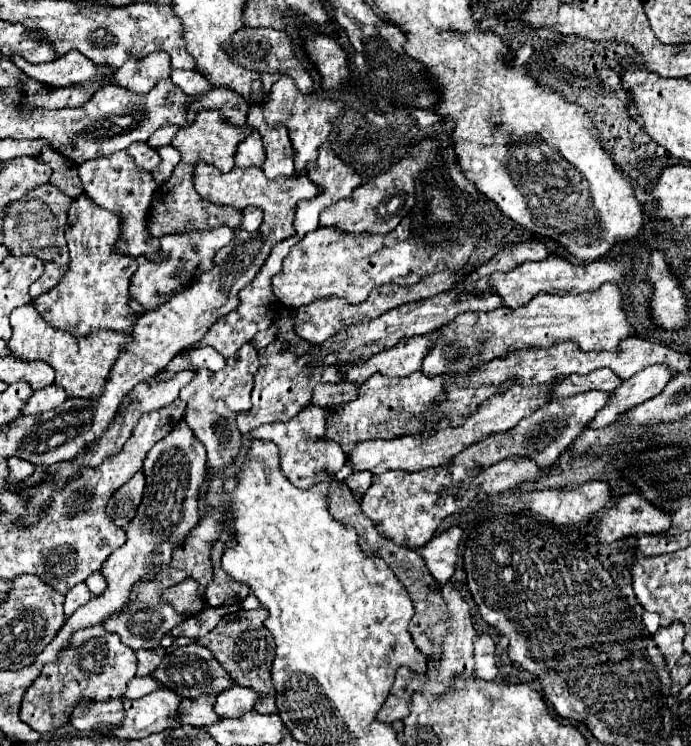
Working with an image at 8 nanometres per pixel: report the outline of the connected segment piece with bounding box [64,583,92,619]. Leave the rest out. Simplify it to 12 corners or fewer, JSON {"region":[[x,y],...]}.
{"region":[[86,583],[66,593],[64,615],[68,619],[80,605],[92,599]]}

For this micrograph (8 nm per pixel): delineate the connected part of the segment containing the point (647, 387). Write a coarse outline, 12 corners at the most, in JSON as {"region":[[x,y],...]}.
{"region":[[652,365],[610,395],[588,423],[612,425],[624,411],[656,397],[670,381],[666,365]]}

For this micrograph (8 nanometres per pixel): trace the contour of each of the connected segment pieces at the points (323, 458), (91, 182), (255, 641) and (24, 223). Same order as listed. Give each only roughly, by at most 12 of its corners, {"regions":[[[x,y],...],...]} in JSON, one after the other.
{"regions":[[[306,407],[250,437],[280,449],[300,489],[338,473],[340,445],[324,439],[324,411]],[[126,151],[78,167],[84,193],[122,215],[116,251],[164,259],[148,233],[152,175]],[[264,607],[222,617],[198,639],[254,711],[274,713],[274,641]],[[46,183],[12,203],[4,245],[36,255],[48,293],[68,271],[64,231],[70,197]]]}

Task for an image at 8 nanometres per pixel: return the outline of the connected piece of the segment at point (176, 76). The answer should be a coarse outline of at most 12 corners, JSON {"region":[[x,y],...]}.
{"region":[[172,69],[174,83],[188,95],[214,89],[198,71]]}

